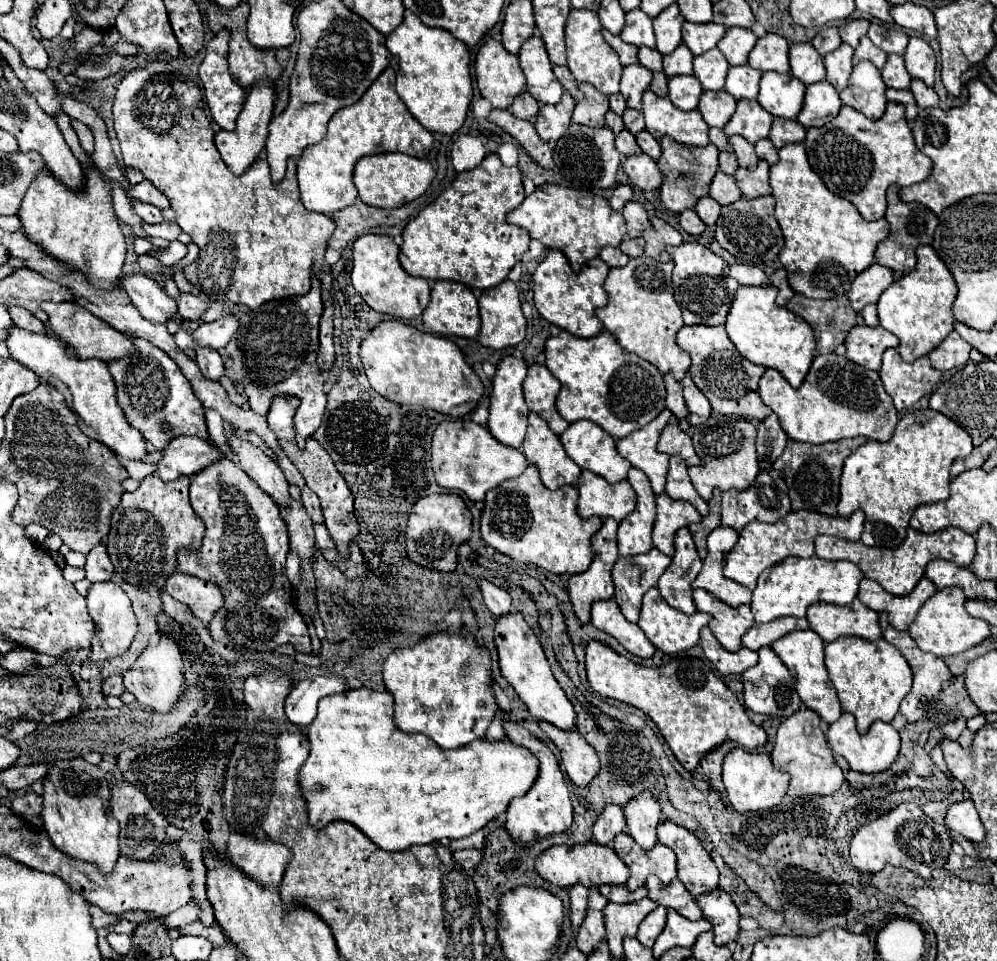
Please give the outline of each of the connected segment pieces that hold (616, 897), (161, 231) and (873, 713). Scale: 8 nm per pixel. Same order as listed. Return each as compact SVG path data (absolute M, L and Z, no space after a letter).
M612 885L610 887L610 895L608 895L608 901L612 901L612 903L634 903L634 901L640 901L640 899L644 899L646 897L646 887L642 885L640 889L636 889L636 891L628 891L624 885Z
M143 222L142 226L148 235L163 238L170 242L177 239L182 232L176 223L148 224Z
M842 637L826 643L826 669L838 691L842 709L856 717L858 733L866 733L874 721L890 723L898 713L900 701L912 687L912 671L902 653L884 639L864 641L860 637Z

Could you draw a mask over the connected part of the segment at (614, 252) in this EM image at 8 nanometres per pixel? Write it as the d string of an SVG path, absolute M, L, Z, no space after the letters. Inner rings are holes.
M604 247L600 253L600 259L604 259L606 265L610 267L622 267L628 263L628 257L620 249L614 249L614 247Z

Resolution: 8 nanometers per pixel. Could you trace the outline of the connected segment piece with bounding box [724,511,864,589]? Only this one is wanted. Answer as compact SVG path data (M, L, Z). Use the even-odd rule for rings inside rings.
M792 511L784 519L772 523L772 525L756 523L756 521L748 523L740 531L740 539L738 539L736 547L726 557L724 577L728 577L730 581L736 581L736 583L740 583L748 589L754 589L758 575L766 567L780 563L788 555L812 557L816 535L824 533L824 535L834 535L834 537L842 537L842 539L848 539L848 541L858 541L860 535L862 535L862 529L864 529L864 513L860 513L860 511L854 511L848 519L828 517L828 515L820 515L816 511Z

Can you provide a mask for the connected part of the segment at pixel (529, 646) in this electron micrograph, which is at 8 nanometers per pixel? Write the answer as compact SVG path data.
M506 613L504 617L496 619L494 625L494 643L498 649L498 659L500 659L500 673L502 677L514 687L518 697L524 701L528 707L530 715L536 721L548 721L556 725L562 731L570 731L576 725L576 713L572 709L572 703L564 695L562 687L554 679L550 665L546 661L546 655L542 651L542 645L538 643L534 631L528 627L524 621L522 613Z

